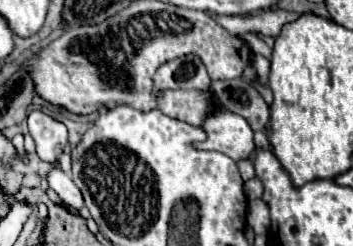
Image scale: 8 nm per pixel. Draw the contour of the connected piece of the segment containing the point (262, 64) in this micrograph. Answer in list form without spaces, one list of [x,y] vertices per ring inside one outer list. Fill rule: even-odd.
[[[255,53],[255,59],[251,59],[251,65],[257,71],[257,83],[267,85],[267,77],[269,77],[269,59],[265,59],[263,55]]]

